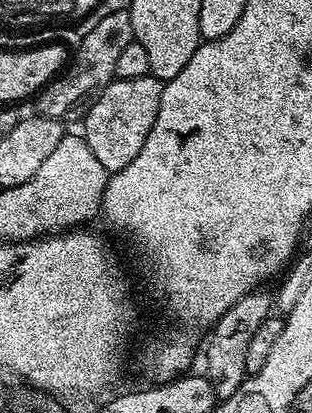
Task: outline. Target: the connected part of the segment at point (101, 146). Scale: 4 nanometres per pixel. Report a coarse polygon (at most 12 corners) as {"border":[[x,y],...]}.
{"border":[[116,78],[85,109],[88,150],[108,174],[140,154],[163,81]]}

